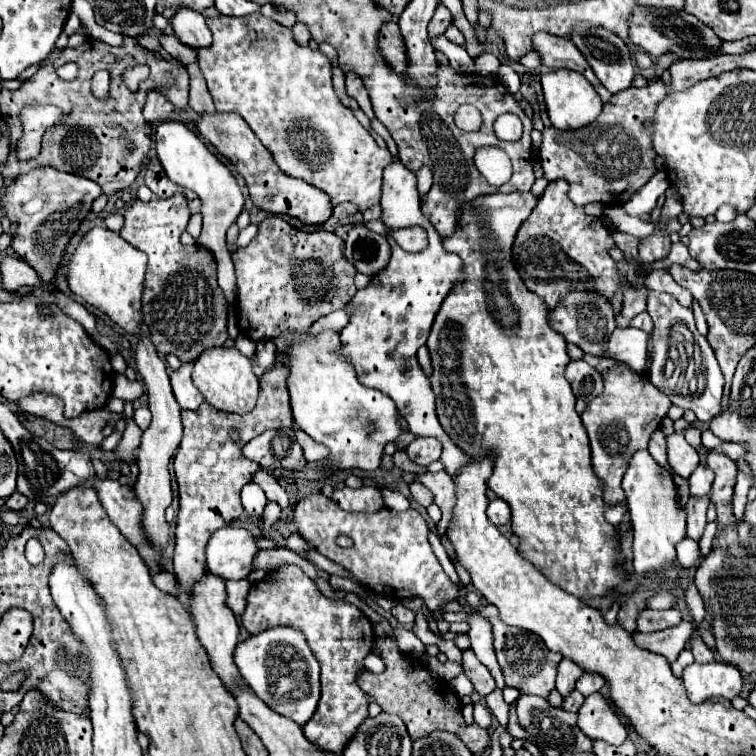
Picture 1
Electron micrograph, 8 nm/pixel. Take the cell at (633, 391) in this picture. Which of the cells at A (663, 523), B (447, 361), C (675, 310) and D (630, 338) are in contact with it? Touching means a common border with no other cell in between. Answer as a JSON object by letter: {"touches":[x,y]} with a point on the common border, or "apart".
{"A":{"touches":[624,473]},"B":{"touches":[591,460]},"C":{"touches":[658,388]},"D":{"touches":[631,369]}}

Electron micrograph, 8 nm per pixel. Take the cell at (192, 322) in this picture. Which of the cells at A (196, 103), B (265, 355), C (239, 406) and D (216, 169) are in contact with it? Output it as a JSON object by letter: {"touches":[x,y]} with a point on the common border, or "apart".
{"A":"apart","B":"apart","C":{"touches":[208,348]},"D":{"touches":[218,284]}}

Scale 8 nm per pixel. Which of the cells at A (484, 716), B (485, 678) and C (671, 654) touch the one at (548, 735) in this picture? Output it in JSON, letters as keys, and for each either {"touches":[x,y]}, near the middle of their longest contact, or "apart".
{"A":"apart","B":"apart","C":"apart"}

